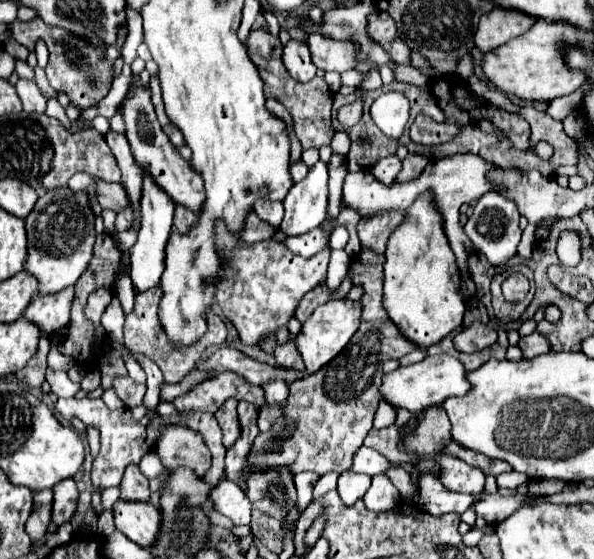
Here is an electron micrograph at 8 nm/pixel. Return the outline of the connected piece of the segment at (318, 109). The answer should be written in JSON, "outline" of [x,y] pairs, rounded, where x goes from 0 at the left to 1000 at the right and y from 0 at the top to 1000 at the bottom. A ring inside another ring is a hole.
{"outline":[[[424,52],[418,70],[414,70],[414,88],[421,106],[428,109],[428,116],[438,127],[438,138],[444,145],[444,166],[448,174],[465,174],[492,206],[495,213],[495,234],[508,256],[508,267],[522,267],[522,263],[542,263],[552,259],[562,231],[556,220],[556,195],[559,195],[559,163],[552,159],[549,145],[539,138],[529,138],[519,148],[502,148],[488,138],[485,123],[475,113],[475,77],[468,66],[458,66],[451,55],[444,52]]]}

